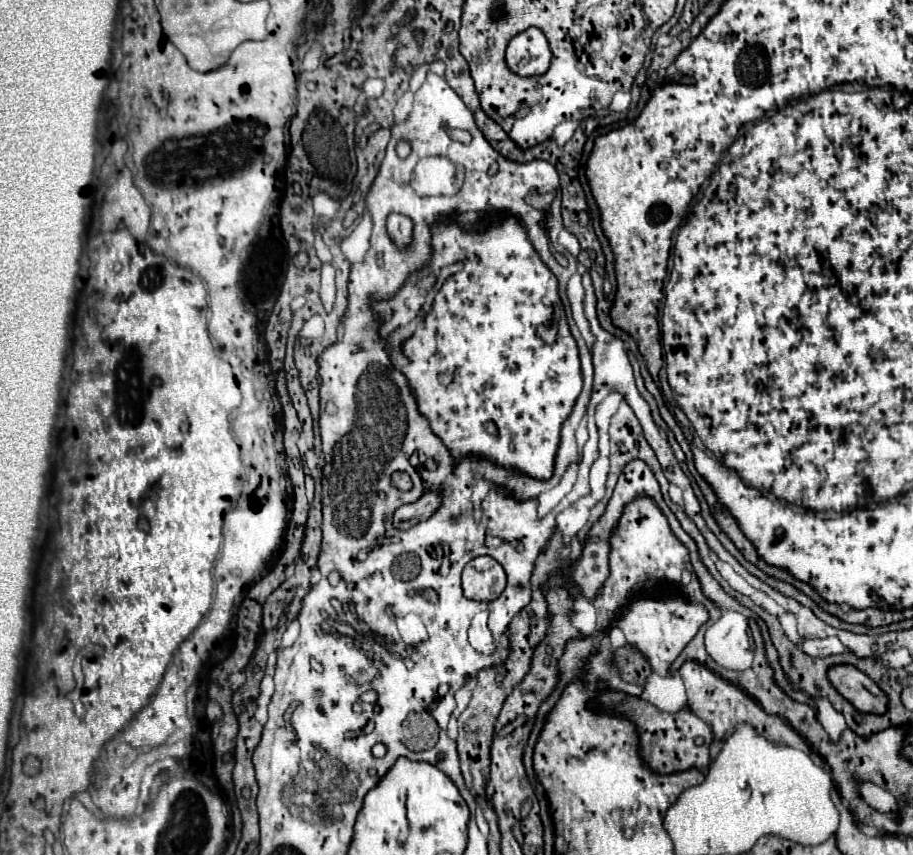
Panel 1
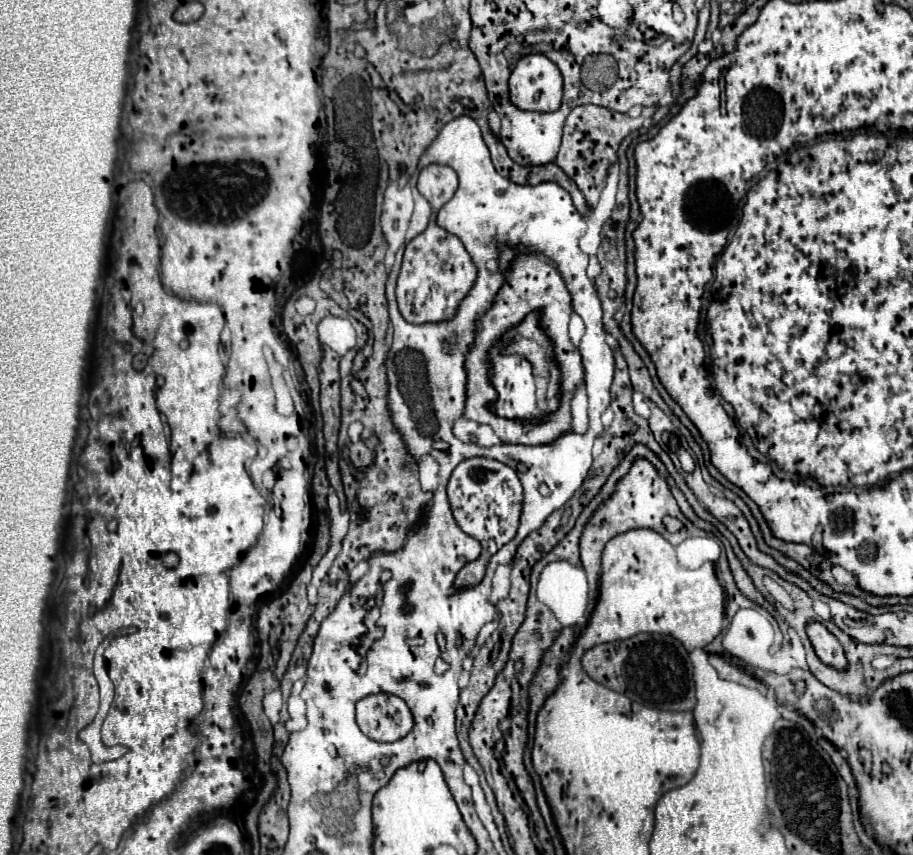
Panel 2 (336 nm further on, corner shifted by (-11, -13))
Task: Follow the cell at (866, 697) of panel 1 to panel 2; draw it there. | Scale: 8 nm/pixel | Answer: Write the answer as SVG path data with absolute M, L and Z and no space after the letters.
M810 622L806 626L806 630L808 630L808 638L810 638L810 642L812 642L818 658L826 666L830 666L834 670L840 670L840 672L848 668L848 660L846 660L846 654L842 650L840 642L826 630L824 624Z

